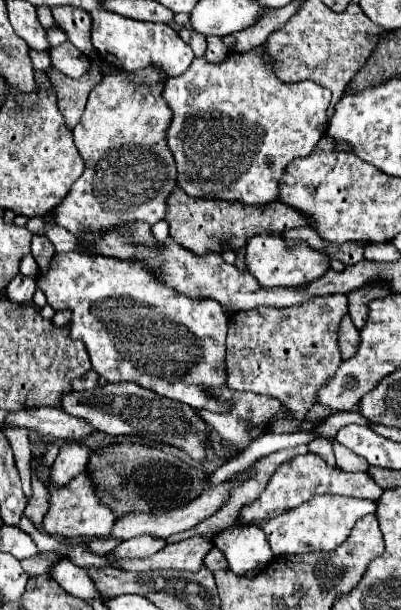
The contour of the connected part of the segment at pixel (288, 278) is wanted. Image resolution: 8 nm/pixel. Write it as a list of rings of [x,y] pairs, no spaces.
[[[260,233],[254,235],[246,245],[246,269],[256,277],[262,287],[298,287],[302,281],[316,281],[330,271],[330,259],[324,251],[312,249],[306,241],[296,241],[292,247],[286,243],[284,233]]]

